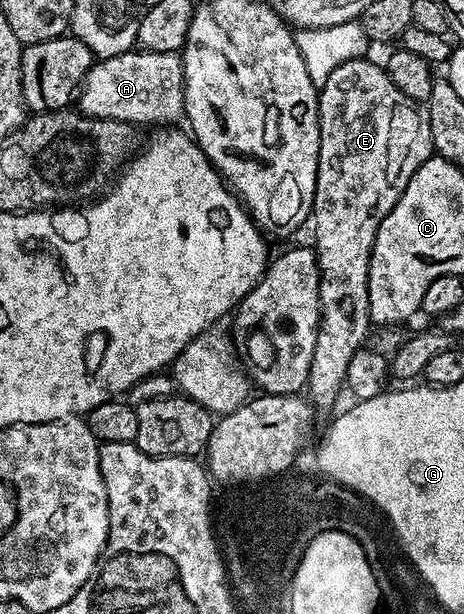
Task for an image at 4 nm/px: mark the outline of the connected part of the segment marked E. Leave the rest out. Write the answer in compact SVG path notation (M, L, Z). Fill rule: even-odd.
M363 57L354 58L353 61L342 63L334 68L330 75L326 76L324 85L319 86L318 100L320 103L320 146L318 147L318 175L316 176L316 186L314 187L314 203L312 204L311 224L316 224L316 242L314 248L316 251L316 262L320 268L320 330L318 331L318 339L314 343L314 359L310 359L310 375L308 376L308 384L306 386L307 400L311 401L317 410L328 409L336 401L340 389L345 388L348 380L348 368L350 368L350 359L354 359L354 355L359 349L365 348L364 340L368 337L368 325L373 324L370 315L370 303L368 302L368 275L370 267L370 255L374 247L374 239L378 235L378 227L382 223L382 219L386 219L386 215L390 215L390 211L394 207L394 203L398 203L398 199L402 195L402 191L406 191L406 183L410 183L410 179L414 175L414 171L418 171L418 167L422 167L422 163L426 163L428 158L433 156L432 136L430 135L430 119L428 118L427 108L421 102L410 99L410 95L402 95L402 91L398 91L398 87L394 87L394 83L390 79L387 68L383 64L375 65L371 59Z

